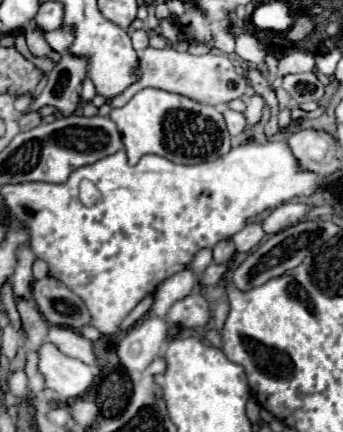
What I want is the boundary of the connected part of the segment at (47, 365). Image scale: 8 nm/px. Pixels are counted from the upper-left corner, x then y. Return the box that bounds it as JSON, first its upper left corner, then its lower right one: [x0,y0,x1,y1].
[38,343,94,399]

